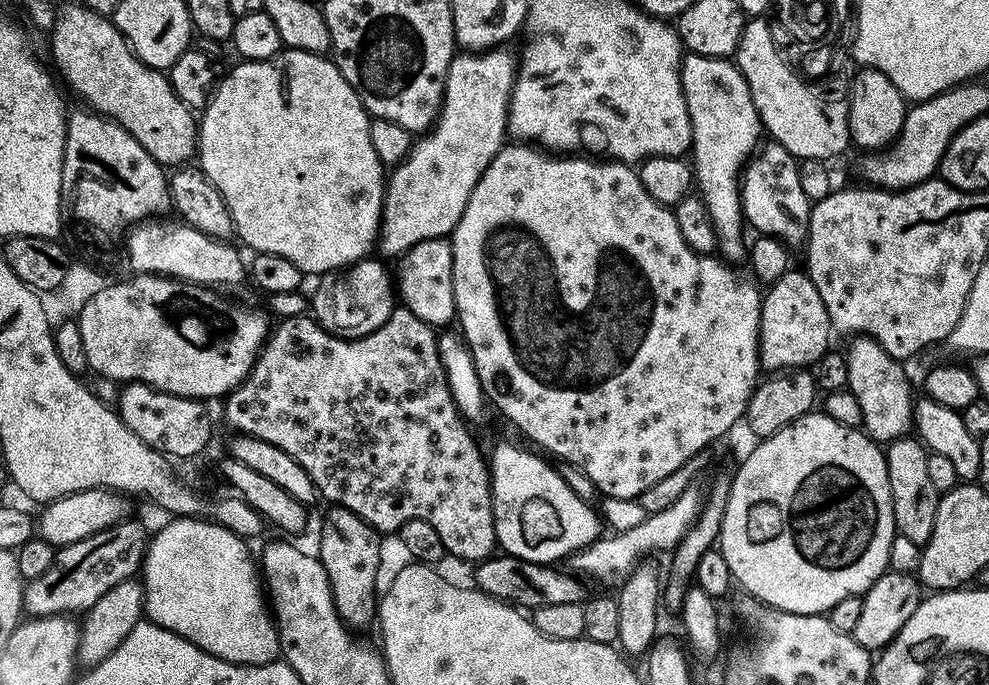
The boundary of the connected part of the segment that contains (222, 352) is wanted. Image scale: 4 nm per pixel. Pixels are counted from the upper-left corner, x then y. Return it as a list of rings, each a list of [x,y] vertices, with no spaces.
[[[136,274],[131,277],[133,280],[124,280],[121,284],[109,283],[98,291],[82,310],[78,317],[80,332],[82,336],[82,346],[86,350],[88,367],[94,373],[105,376],[108,380],[120,380],[119,382],[139,382],[148,384],[152,388],[158,388],[162,392],[169,392],[175,396],[190,396],[194,400],[211,401],[211,396],[227,397],[229,392],[239,387],[248,375],[252,373],[252,368],[256,365],[256,359],[260,356],[260,350],[264,347],[270,335],[270,323],[256,308],[243,308],[240,304],[231,304],[227,300],[227,295],[219,291],[206,288],[198,284],[185,284],[182,280],[173,280],[166,276],[149,276],[147,274]]]

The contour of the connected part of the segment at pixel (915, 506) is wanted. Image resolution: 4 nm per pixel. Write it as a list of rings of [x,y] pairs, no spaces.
[[[915,435],[899,436],[887,445],[886,474],[890,478],[890,498],[894,522],[899,535],[923,545],[934,534],[934,518],[940,505],[941,493],[934,490],[926,467],[929,451]]]

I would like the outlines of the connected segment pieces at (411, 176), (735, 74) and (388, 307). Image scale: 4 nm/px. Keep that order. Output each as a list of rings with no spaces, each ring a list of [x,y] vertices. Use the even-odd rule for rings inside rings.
[[[489,50],[487,52],[464,52],[452,57],[450,70],[446,74],[444,83],[444,100],[440,103],[440,112],[436,116],[436,122],[431,129],[419,137],[413,143],[412,149],[408,152],[408,158],[401,164],[395,165],[391,169],[384,185],[384,213],[380,215],[380,234],[378,237],[378,248],[381,248],[388,256],[400,258],[408,252],[416,243],[424,242],[426,239],[438,239],[447,237],[456,228],[456,223],[462,218],[462,210],[466,210],[466,202],[470,202],[470,194],[474,186],[480,181],[480,176],[490,166],[490,162],[500,153],[501,148],[506,143],[506,133],[508,131],[508,99],[512,96],[512,85],[516,83],[516,70],[518,60],[515,55],[511,56],[504,50]]]
[[[709,56],[683,57],[680,65],[680,81],[688,107],[688,117],[692,127],[692,146],[690,163],[694,173],[694,188],[700,201],[710,214],[710,222],[716,231],[718,252],[725,261],[743,261],[746,256],[746,240],[744,244],[744,228],[746,221],[740,208],[740,177],[745,164],[752,159],[754,153],[761,147],[762,125],[760,115],[754,106],[754,98],[750,98],[750,86],[746,86],[746,78],[737,70],[731,59],[710,58]]]
[[[373,258],[357,261],[342,276],[310,298],[310,310],[321,326],[334,336],[356,339],[373,333],[392,316],[396,307],[396,288],[385,266]]]

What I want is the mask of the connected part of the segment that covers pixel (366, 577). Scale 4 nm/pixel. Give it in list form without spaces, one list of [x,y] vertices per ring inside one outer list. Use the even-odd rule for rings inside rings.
[[[339,506],[327,509],[328,529],[320,544],[318,558],[328,571],[332,586],[332,597],[340,620],[350,630],[368,628],[378,620],[378,591],[376,575],[380,572],[380,540],[375,528],[350,510]],[[380,539],[380,540],[379,540]]]

